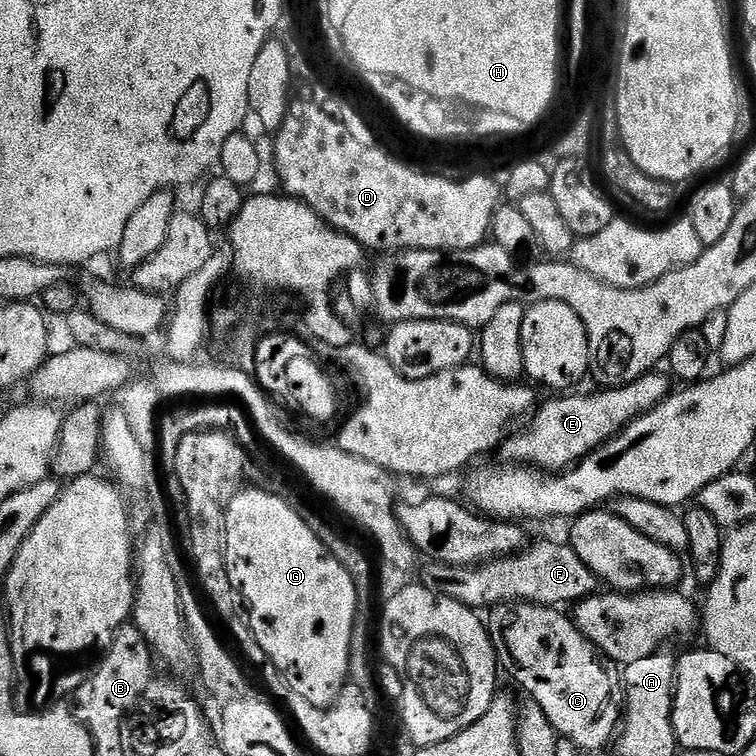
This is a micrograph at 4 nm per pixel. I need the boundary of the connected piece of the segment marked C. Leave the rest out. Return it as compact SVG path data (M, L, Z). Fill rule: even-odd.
M514 600L511 602L505 602L502 604L495 605L491 609L492 612L489 616L486 616L486 627L489 636L492 637L492 646L496 650L496 659L499 667L504 668L521 684L522 687L528 691L527 695L535 702L538 706L542 706L542 710L546 714L546 718L550 718L550 722L554 726L554 730L563 739L574 742L574 746L580 748L581 753L588 754L588 752L600 752L604 747L613 743L614 737L618 732L618 725L622 720L622 700L618 695L618 684L612 681L612 676L608 673L609 665L602 659L601 653L598 651L595 644L591 640L587 640L580 632L580 627L576 625L575 619L571 615L568 616L559 607L550 604L531 604L529 600Z

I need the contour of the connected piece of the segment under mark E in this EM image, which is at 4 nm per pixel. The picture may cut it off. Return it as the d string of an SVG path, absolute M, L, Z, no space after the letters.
M649 370L644 375L639 376L634 382L623 386L604 386L596 390L600 392L584 392L581 396L572 396L576 394L553 395L556 396L553 400L548 400L545 404L543 401L531 413L530 419L527 421L527 423L529 422L528 428L522 429L521 432L513 431L503 441L503 459L508 462L527 464L545 470L563 470L572 467L573 464L588 456L593 449L600 447L605 440L610 440L617 432L621 432L640 413L649 412L654 406L662 403L674 388L673 381L667 375L665 376L660 373L660 370Z

